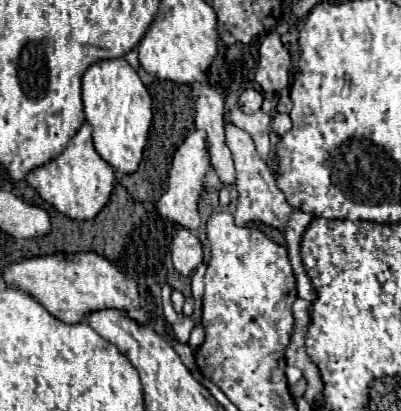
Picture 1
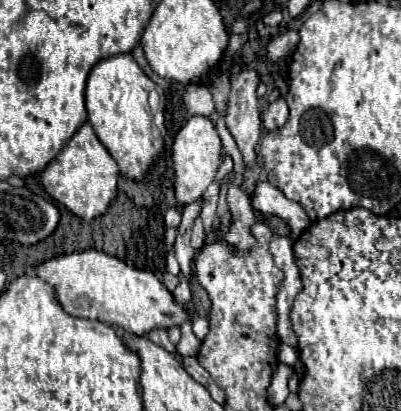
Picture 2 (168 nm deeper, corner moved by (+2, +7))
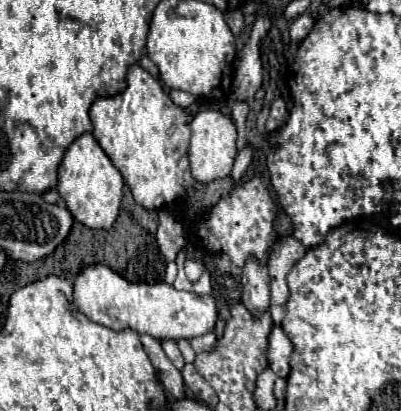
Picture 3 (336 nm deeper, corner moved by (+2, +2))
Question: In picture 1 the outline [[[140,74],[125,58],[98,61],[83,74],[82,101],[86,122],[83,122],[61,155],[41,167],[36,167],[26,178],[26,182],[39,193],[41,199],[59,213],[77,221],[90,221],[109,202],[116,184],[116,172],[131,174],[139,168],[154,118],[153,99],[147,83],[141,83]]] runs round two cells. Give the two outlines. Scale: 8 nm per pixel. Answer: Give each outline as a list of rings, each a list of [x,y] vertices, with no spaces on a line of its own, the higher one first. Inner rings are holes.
[[[125,58],[98,61],[87,68],[82,78],[82,101],[86,123],[92,127],[97,153],[114,172],[135,173],[148,145],[154,118],[154,103],[147,83],[141,83],[140,71],[133,69]]]
[[[83,122],[63,153],[53,161],[36,167],[27,175],[26,182],[39,193],[44,202],[52,205],[59,213],[77,221],[90,221],[109,202],[116,184],[116,172],[97,153],[92,139],[92,127]]]

